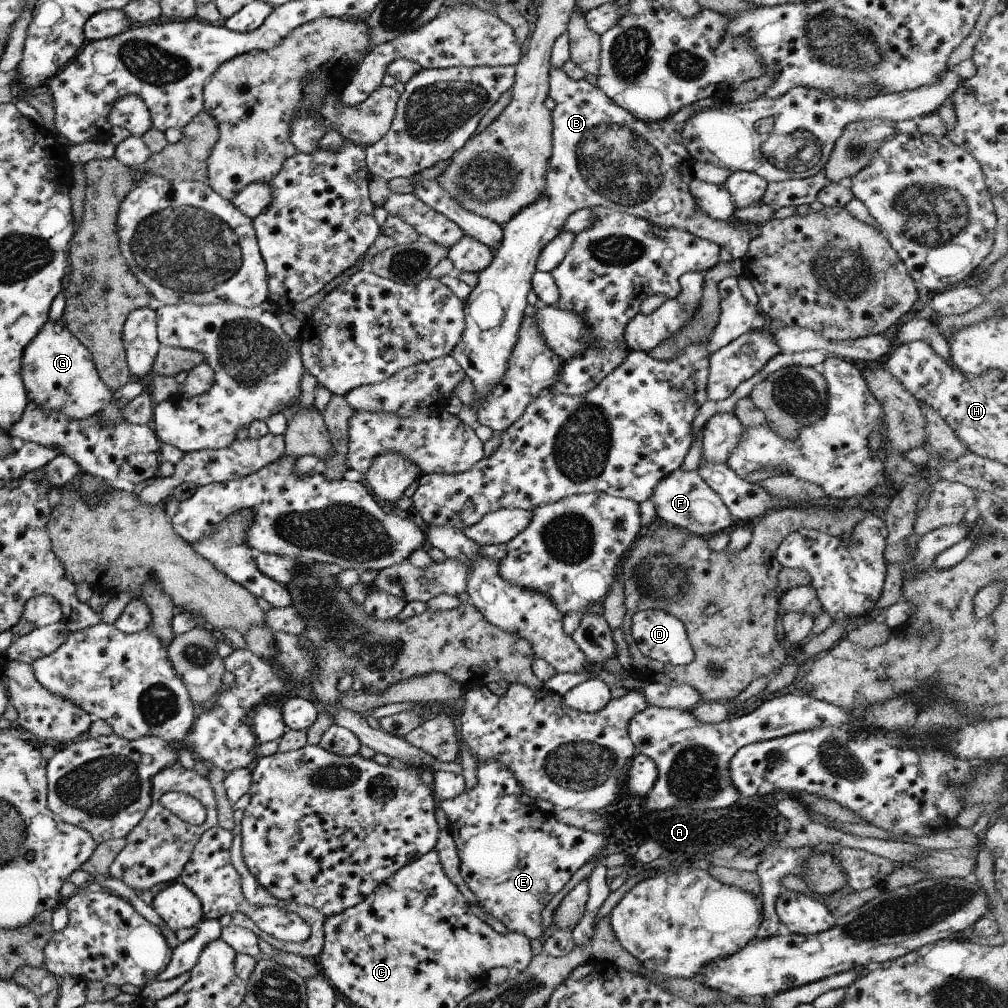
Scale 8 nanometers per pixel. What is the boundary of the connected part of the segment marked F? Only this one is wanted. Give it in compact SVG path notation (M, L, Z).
M676 469L655 486L650 499L656 506L660 522L687 530L692 535L708 538L736 525L720 495L705 483L697 471L681 472Z

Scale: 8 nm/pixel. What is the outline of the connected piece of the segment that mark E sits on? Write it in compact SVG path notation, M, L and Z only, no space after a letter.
M499 762L478 763L478 784L453 799L438 802L446 813L449 826L446 830L454 839L460 859L460 874L481 908L498 918L508 931L519 932L530 940L543 939L540 913L552 897L564 888L576 870L595 860L604 847L603 833L582 830L560 822L554 812L539 810L524 798L522 787L514 773Z

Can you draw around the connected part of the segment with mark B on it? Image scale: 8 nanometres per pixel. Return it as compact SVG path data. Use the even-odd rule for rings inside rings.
M550 65L549 68L549 96L556 102L556 105L551 111L553 120L553 151L552 156L549 160L549 171L547 172L546 179L546 190L542 196L539 196L537 200L530 206L522 209L519 213L516 213L503 227L503 239L500 243L498 250L494 252L494 256L490 266L484 269L482 272L478 273L478 284L472 289L472 292L468 295L468 298L464 300L465 306L465 329L462 331L462 338L460 338L459 343L454 347L451 355L456 359L456 362L463 368L466 376L469 377L471 383L475 386L475 400L471 407L465 407L462 409L457 417L467 425L475 426L477 424L477 408L479 404L489 395L489 392L503 379L507 369L507 360L509 359L510 353L513 351L514 343L517 339L517 334L520 328L520 323L524 318L526 312L529 311L530 305L526 302L526 295L529 290L532 290L531 285L532 275L541 267L542 260L551 246L552 240L558 233L562 232L565 228L567 218L577 210L580 209L593 209L594 207L604 207L609 208L621 213L626 213L638 218L643 218L644 220L649 220L651 223L658 225L662 228L677 228L691 235L697 236L701 239L709 240L710 242L716 243L721 249L726 248L730 252L730 256L733 256L733 260L742 260L745 257L746 252L748 252L749 242L759 235L759 230L747 231L746 229L739 229L733 224L732 216L730 219L718 220L713 219L709 214L706 214L699 206L695 203L692 193L689 191L689 184L691 179L694 178L693 163L694 160L691 158L690 153L686 150L684 143L682 141L682 132L685 127L685 122L696 112L702 109L716 109L720 108L720 102L716 98L704 99L695 102L693 105L688 105L682 107L674 116L670 116L665 121L658 121L655 123L648 124L646 121L638 120L635 116L632 116L627 110L624 110L620 105L617 105L613 100L610 100L608 96L602 92L591 80L587 77L580 80L574 80L570 78L561 68Z

